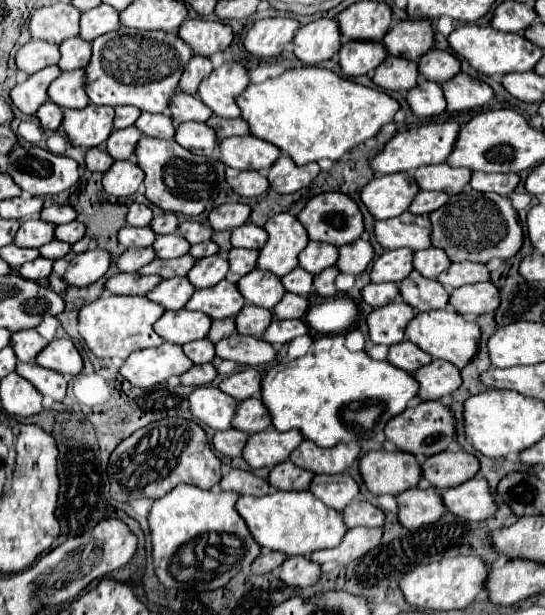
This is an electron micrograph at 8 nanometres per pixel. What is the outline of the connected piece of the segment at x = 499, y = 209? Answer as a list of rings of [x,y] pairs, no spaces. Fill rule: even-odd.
[[[465,189],[459,195],[451,195],[451,199],[429,217],[433,223],[433,247],[441,247],[451,261],[487,263],[493,257],[509,259],[521,249],[525,239],[523,225],[517,211],[511,207],[511,199],[497,193]]]

